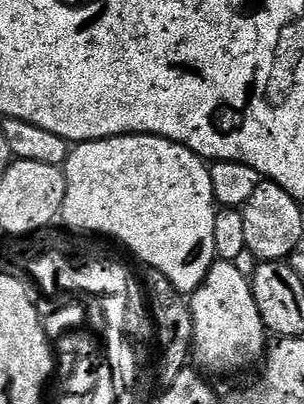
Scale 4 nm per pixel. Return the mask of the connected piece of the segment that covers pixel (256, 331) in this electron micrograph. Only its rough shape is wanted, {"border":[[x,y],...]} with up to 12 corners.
{"border":[[214,262],[189,302],[210,375],[260,363],[267,331],[247,274]]}

